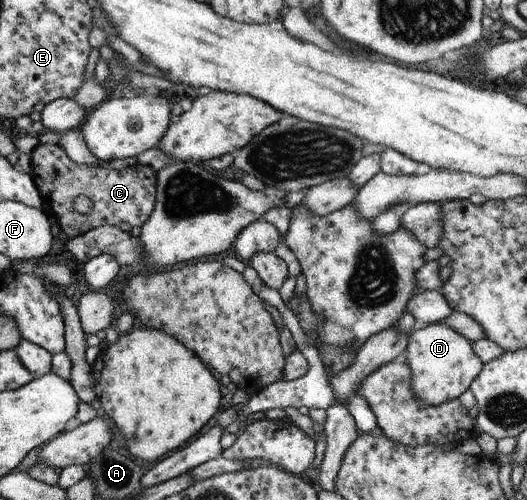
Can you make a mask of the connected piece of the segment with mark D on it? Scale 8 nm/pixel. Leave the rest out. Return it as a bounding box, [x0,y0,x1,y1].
[405,322,484,405]

